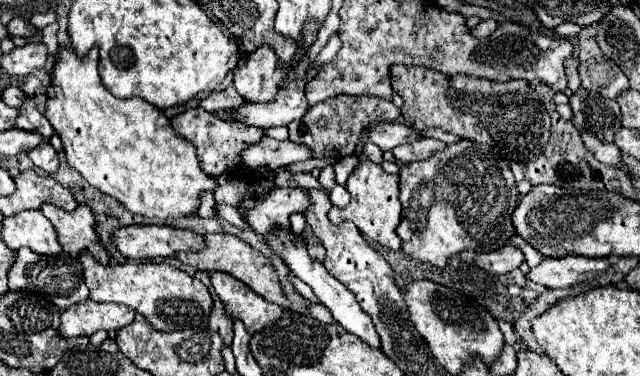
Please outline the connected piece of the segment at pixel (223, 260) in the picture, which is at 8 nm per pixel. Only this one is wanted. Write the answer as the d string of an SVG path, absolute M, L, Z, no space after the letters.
M207 234L205 236L205 244L207 244L207 248L203 252L195 252L195 254L181 252L181 254L177 254L177 258L183 264L189 264L189 266L193 266L197 270L205 270L205 272L221 270L221 272L227 272L227 274L235 276L237 280L245 282L251 290L255 290L265 300L275 302L275 304L279 304L283 308L289 308L289 300L283 294L283 288L281 288L281 282L277 278L275 268L261 252L255 252L247 242L243 242L241 238L231 236L231 234Z

